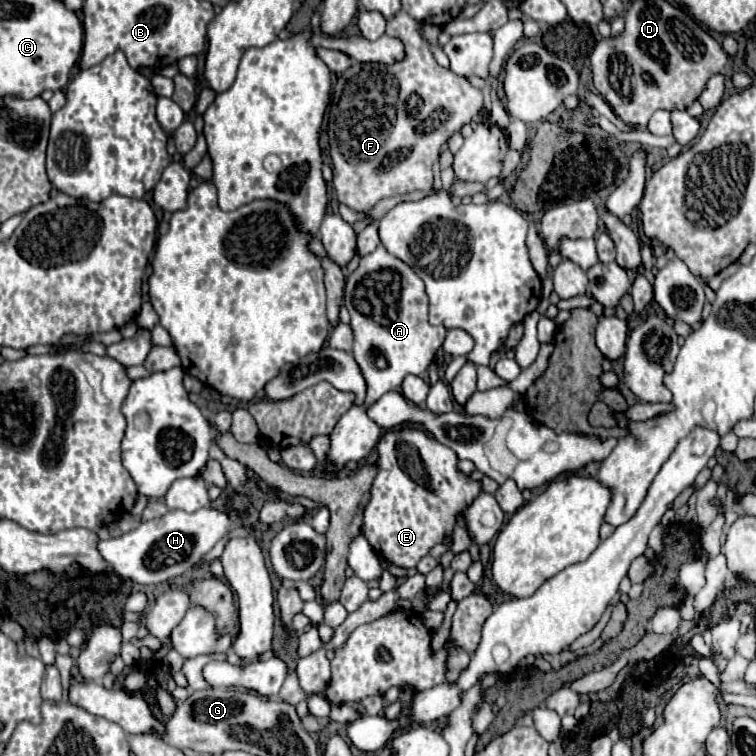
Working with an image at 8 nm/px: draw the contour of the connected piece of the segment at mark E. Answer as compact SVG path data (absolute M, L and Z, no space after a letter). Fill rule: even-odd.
M417 427L387 430L377 450L377 474L371 484L371 498L363 508L363 536L383 560L409 570L433 546L443 544L453 534L459 516L465 520L471 502L483 492L481 482L459 472L455 452Z

